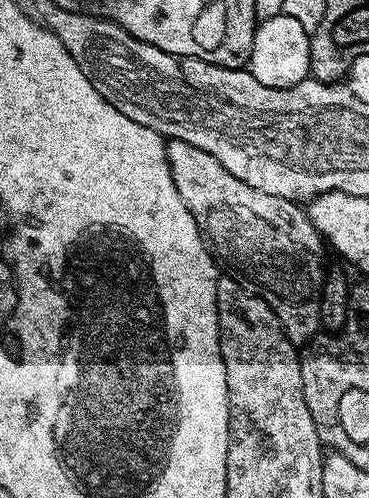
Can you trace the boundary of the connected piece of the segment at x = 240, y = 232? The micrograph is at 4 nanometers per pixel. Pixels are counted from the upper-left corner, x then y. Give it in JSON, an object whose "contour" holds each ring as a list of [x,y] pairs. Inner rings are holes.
{"contour":[[[170,140],[166,144],[165,154],[175,191],[179,191],[179,199],[183,199],[187,211],[191,211],[216,260],[226,261],[241,272],[240,280],[273,308],[285,336],[294,346],[301,347],[312,341],[321,325],[321,286],[326,270],[321,269],[323,238],[309,221],[308,212],[298,202],[288,201],[279,195],[267,195],[267,191],[255,191],[255,187],[243,183],[243,179],[235,179],[235,175],[231,175],[231,171],[227,171],[215,155],[199,147],[191,147],[191,143]]]}

